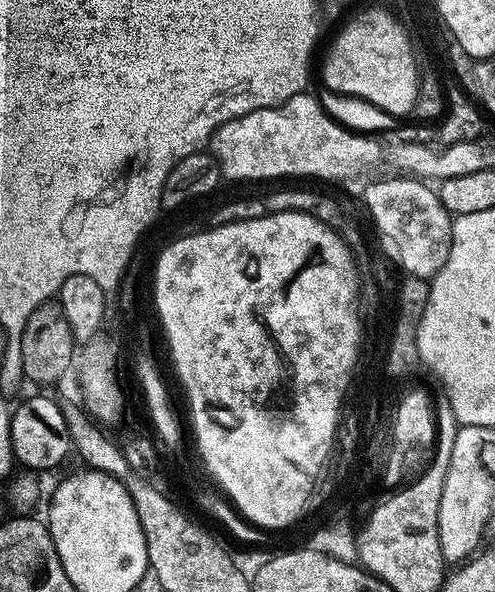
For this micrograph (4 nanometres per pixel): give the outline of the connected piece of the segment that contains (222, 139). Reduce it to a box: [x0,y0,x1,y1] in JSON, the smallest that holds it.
[209,91,387,180]

